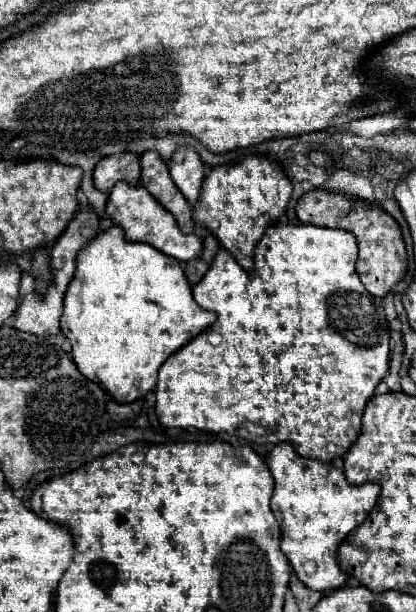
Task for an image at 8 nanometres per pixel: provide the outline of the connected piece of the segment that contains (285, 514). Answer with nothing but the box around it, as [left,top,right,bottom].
[267,443,381,591]

